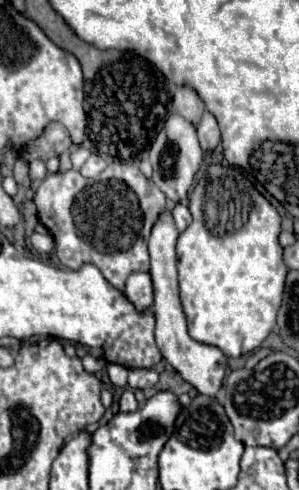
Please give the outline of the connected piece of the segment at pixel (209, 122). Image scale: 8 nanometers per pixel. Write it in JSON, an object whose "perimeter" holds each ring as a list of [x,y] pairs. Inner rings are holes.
{"perimeter":[[[209,112],[203,114],[203,120],[201,120],[199,128],[197,128],[197,134],[199,134],[199,144],[201,144],[201,148],[205,152],[217,148],[217,144],[221,142],[221,132],[219,132],[217,120]]]}

